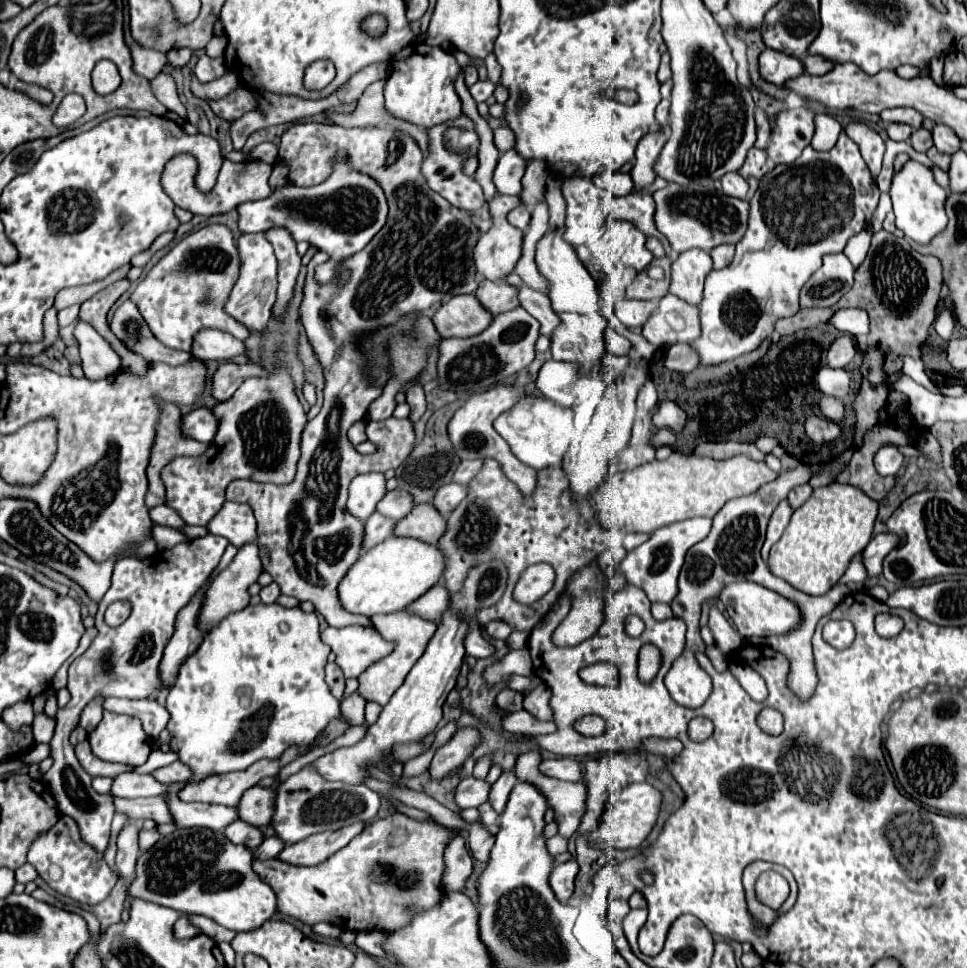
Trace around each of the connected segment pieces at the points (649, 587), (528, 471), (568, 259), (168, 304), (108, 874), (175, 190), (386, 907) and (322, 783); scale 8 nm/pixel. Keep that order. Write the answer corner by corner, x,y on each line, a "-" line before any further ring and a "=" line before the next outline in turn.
693,517
693,519
687,519
687,521
679,521
679,523
671,523
667,527
661,527
657,531
653,531
653,535
647,543
629,551
617,567
607,567
605,573
603,573
603,579
611,579
615,569
617,569
627,579
627,583
631,583
635,587
641,587
651,601
671,603
673,597
679,591
677,589
677,577
679,577
679,571
683,567
685,553
689,551
689,547
693,547
695,543
705,539
709,529
711,529
711,519
709,517
=
495,387
495,389
489,389
485,393
479,393
479,395
471,395
465,405
461,405
451,421
447,423
447,435
449,435
449,441
453,443
453,449
455,449
455,455
459,459
479,459
479,457
495,457
505,475
521,489
523,495
531,495
531,491
535,489
535,481
537,481
537,471
531,469
529,465
523,465
509,449
509,445
505,443
505,439
493,429
493,421
497,415
501,415
503,411
511,409
519,397
525,395
525,389
521,387
=
555,229
545,237
541,237
535,255
539,273
547,281
547,297
551,299
551,307
555,309
555,315
561,321
561,325
557,325
555,333
551,335
551,353
553,359
579,363
583,371
591,373
599,367
599,361
605,353
603,331
607,327
607,321
599,313
599,303
597,303
599,295
597,295
595,279
579,261
573,245
569,245
561,235
563,229
=
207,225
181,239
137,285
131,301
139,307
159,341
173,349
191,351
193,339
201,329
219,329
245,341
249,337
247,327
223,313
237,273
239,255
231,229
225,225
=
61,815
59,821
47,833
43,833
43,835
39,835
39,839
35,839
35,843
31,845
31,849
27,853
27,861
37,869
41,879
51,889
55,889
57,893
61,893
65,897
71,897
77,903
85,903
85,905
95,905
95,903
107,899
113,885
119,879
111,871
111,867
105,863
103,855
99,851
91,849
91,845
87,845
81,839
77,821
73,821
67,815
=
191,155
173,157
163,171
163,187
165,187
167,195
175,201
177,207
181,207
185,211
191,211
193,215
205,215
205,217
221,215
221,213
227,213
241,203
263,199
263,197
273,193
273,189
267,183
269,175
273,171
273,167
269,163
261,163
261,161
243,161
243,163
223,161
219,177
217,177
217,185
209,193
197,191
195,181
193,181
195,171
197,171
197,165
195,165
195,159
=
395,813
367,823
351,843
319,865
293,867
271,859
255,861
253,867
275,891
277,911
287,917
307,925
325,921
353,931
391,931
403,927
413,911
441,901
444,850
451,837
453,831
=
305,765
303,769
299,769
295,775
291,775
285,781
279,781
279,775
277,775
271,789
275,791
275,813
271,819
271,827
275,835
281,841
285,841
285,845
297,843
321,831
337,831
357,821
367,823
369,819
377,815
377,809
381,803
379,795
371,791
369,787
329,783
327,779
319,775
319,771
313,765

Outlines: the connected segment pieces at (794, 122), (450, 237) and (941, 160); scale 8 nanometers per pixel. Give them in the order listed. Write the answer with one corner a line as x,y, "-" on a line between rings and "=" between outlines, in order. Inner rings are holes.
799,107
777,115
773,135
767,147
769,159
775,165
791,165
801,157
803,149
813,139
813,111
=
297,123
289,127
281,137
279,148
279,161
289,167
289,181
299,187
319,185
327,177
327,169
331,167
333,155
345,149
349,153
349,163
379,181
383,193
387,193
389,203
389,217
383,229
367,243
365,249
355,253
355,257
343,261
339,275
329,283
321,285
315,279
315,267
329,259
329,255
318,251
311,257
307,265
307,283
305,283
305,299
301,305
303,325
309,337
309,343
323,367
325,387
323,387
323,407
315,419
311,419
303,431
301,439
301,459
297,463
297,475
289,485
263,485
255,481
233,481
227,487
227,501
247,503
257,519
257,545
261,551
263,571
267,571
273,581
281,587
283,595
291,595
299,601
311,601
315,611
325,617
331,627
343,625
371,625
371,619
347,613
337,599
337,585
349,567
357,561
361,551
363,539
363,521
355,519
353,515
345,513
347,501
347,487
351,479
359,473
367,471
387,471
395,469
403,463
403,459
415,447
415,431
409,419
395,419
389,417
385,421
369,421
367,423
367,439
373,441
379,449
371,455
359,455
355,447
347,439
347,429
365,415
365,405
369,405
369,375
367,365
369,357
363,355
359,349
359,341
381,325
393,325
401,317
411,313
429,309
433,303
443,303
455,295
475,293
477,289
477,275
473,265
473,247
479,239
479,229
473,223
467,211
455,209
447,199
439,197
427,185
421,173
423,153
417,143
407,135
393,133
387,129
371,127
371,129
345,129
331,123
=
929,149
927,151
927,155
929,155
929,159
937,165
937,167
941,167
943,171
947,171
949,169
949,163
951,163
951,155
943,155
943,153
939,153
937,149

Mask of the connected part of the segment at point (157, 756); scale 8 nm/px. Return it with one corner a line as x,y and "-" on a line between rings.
153,751
151,755
149,755
149,759
147,759
147,763
143,763
143,765
139,765
139,767
135,767
133,771
135,773
153,773
155,769
159,769
159,767
165,767
165,765
171,765
173,761
177,761
177,755
173,753
173,751
169,751
169,753
163,753
163,751

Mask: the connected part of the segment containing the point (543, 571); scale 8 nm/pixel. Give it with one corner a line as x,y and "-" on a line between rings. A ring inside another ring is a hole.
537,563
527,567
515,585
513,591
515,601
523,605
535,603
553,587
553,579
555,579
555,571
547,563

